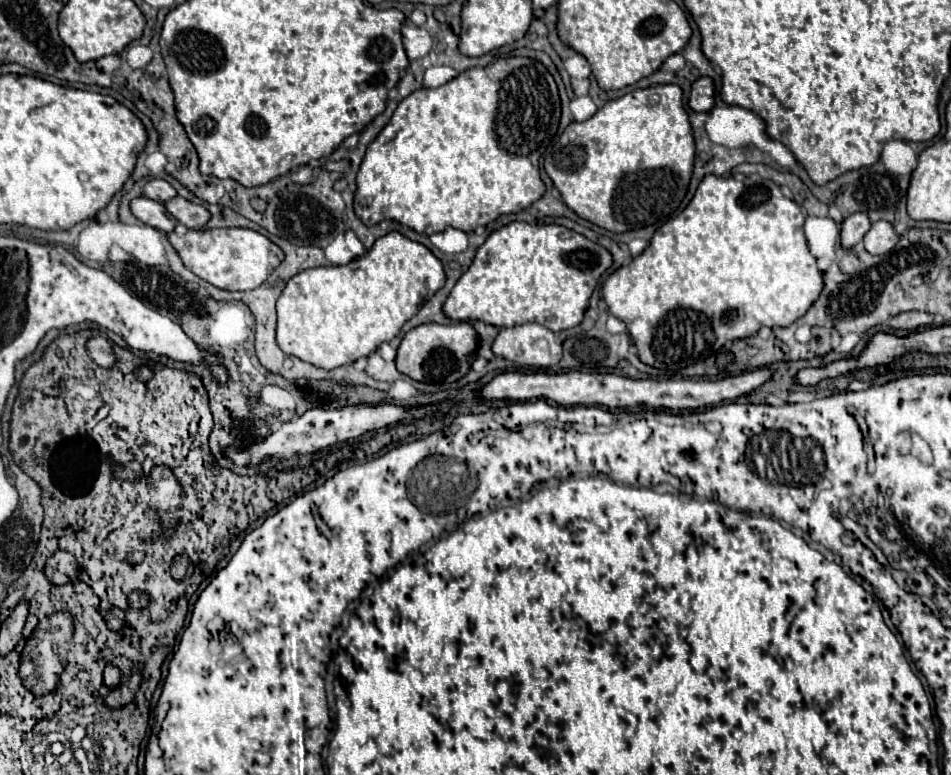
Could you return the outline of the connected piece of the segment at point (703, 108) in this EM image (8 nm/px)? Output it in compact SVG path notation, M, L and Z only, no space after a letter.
M698 78L692 82L688 106L696 112L708 112L714 106L714 84L710 78Z

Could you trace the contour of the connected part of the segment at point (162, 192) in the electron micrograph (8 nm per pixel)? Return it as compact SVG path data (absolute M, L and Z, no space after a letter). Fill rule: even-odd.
M152 178L152 180L148 180L146 186L144 186L144 196L146 196L146 198L152 198L152 200L156 200L156 202L166 202L166 200L170 200L170 198L176 196L176 190L174 190L166 180L162 180L162 178Z

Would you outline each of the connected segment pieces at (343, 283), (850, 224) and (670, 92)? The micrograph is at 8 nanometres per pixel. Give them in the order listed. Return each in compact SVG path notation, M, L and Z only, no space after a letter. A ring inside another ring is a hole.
M388 232L378 238L364 256L354 258L346 266L308 268L292 276L276 302L276 342L288 356L296 356L322 370L352 364L354 360L372 354L382 342L392 340L400 332L402 324L410 320L418 308L430 300L438 288L442 288L442 284L442 264L424 244L410 240L400 232Z
M856 212L856 214L850 214L848 218L844 218L842 230L840 230L840 244L842 244L842 248L856 246L864 238L864 234L868 230L870 230L870 220L868 220L866 214Z
M658 84L634 90L606 102L592 118L572 122L562 132L552 152L544 158L544 170L558 188L562 202L580 218L610 232L638 230L648 224L668 220L686 196L692 166L694 138L688 114L682 106L682 90L676 84Z

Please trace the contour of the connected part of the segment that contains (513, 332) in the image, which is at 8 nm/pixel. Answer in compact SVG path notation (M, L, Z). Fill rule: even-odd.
M526 322L502 328L494 338L492 352L520 366L546 368L562 358L562 344L552 330L536 322Z

